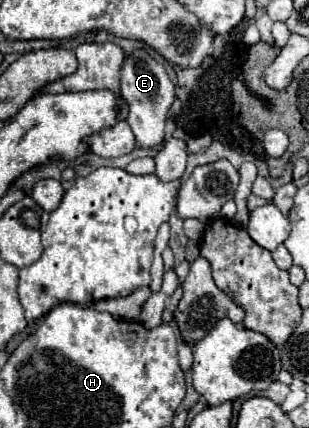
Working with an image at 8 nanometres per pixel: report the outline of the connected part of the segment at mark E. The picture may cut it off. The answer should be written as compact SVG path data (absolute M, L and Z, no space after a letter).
M138 48L132 54L126 56L124 66L120 70L120 80L122 80L122 90L120 94L128 100L130 114L128 114L128 124L132 126L132 132L138 140L138 146L150 148L156 146L164 140L164 128L166 128L166 114L168 108L174 102L174 84L166 74L166 68L158 64L146 48Z

